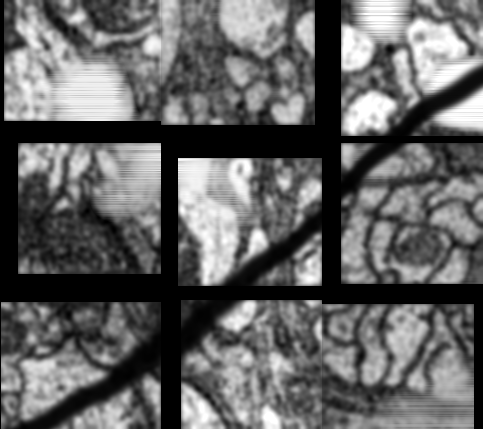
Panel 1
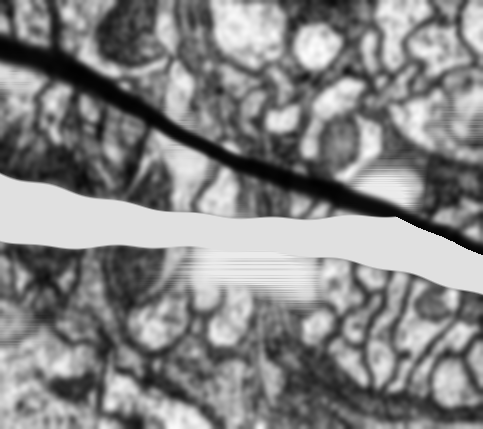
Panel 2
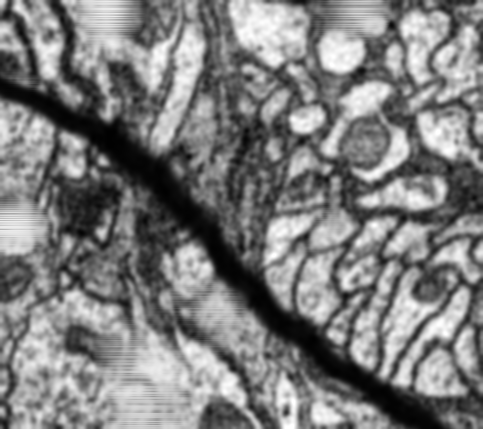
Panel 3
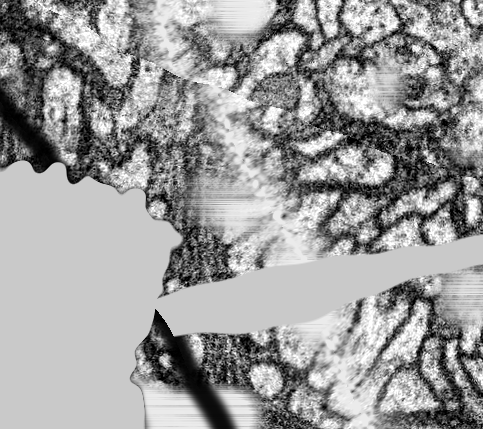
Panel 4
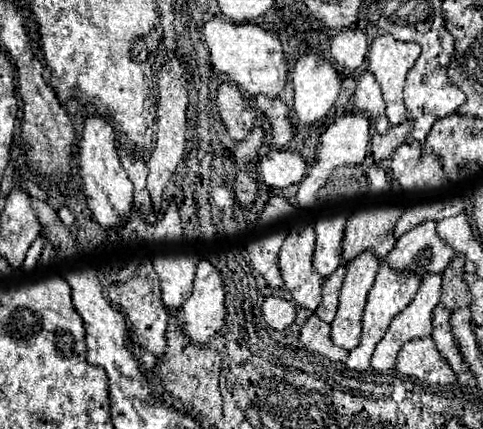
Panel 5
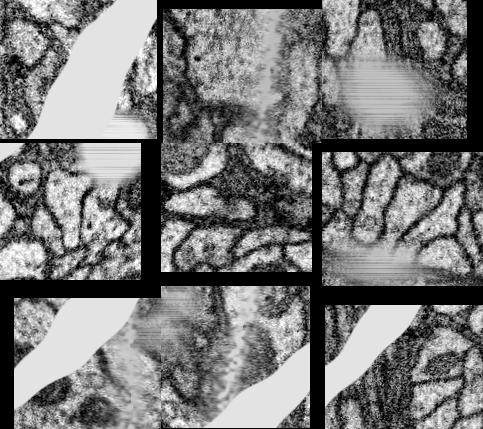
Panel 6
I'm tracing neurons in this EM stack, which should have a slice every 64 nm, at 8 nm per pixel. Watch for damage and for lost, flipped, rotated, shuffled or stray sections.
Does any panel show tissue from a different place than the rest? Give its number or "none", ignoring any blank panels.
none

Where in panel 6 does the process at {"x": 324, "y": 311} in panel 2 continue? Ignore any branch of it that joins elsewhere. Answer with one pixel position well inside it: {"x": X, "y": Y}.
{"x": 433, "y": 40}

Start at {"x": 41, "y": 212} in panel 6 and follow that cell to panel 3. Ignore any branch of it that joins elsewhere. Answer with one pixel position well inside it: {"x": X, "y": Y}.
{"x": 394, "y": 56}

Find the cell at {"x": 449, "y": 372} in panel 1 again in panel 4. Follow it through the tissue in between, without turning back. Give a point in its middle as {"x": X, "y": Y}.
{"x": 403, "y": 395}

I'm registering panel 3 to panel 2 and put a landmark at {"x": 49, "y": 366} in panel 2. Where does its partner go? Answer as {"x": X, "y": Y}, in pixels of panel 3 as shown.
{"x": 82, "y": 322}

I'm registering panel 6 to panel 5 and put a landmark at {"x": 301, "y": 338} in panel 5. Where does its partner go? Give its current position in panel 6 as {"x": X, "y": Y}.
{"x": 459, "y": 66}

